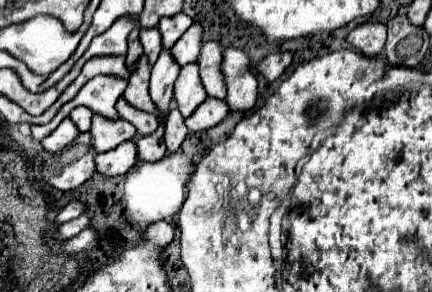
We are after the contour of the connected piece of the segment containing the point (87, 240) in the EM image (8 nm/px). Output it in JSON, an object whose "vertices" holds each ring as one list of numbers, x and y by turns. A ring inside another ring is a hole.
{"vertices":[[85,228,81,234,77,234,75,238,67,240,63,250,65,250,65,254,77,254,81,250,93,248,97,242,99,242,99,232,95,228]]}

